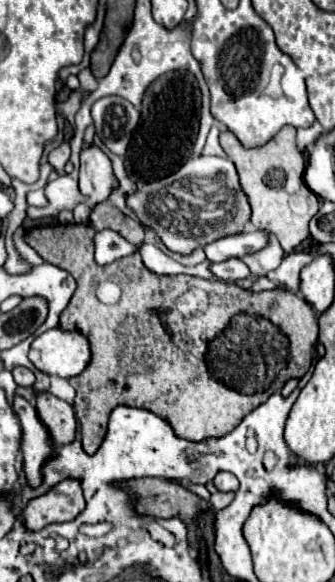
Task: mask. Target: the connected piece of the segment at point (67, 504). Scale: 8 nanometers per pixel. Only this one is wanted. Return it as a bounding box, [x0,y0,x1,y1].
[25,479,85,531]

